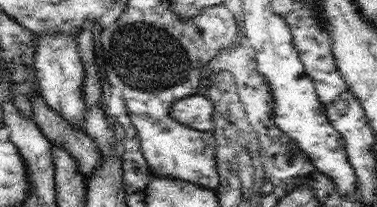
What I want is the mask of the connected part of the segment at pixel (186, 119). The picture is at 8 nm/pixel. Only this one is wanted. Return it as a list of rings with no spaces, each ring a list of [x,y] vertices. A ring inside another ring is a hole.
[[[202,91],[173,103],[170,114],[178,122],[200,131],[214,129],[214,102]]]

